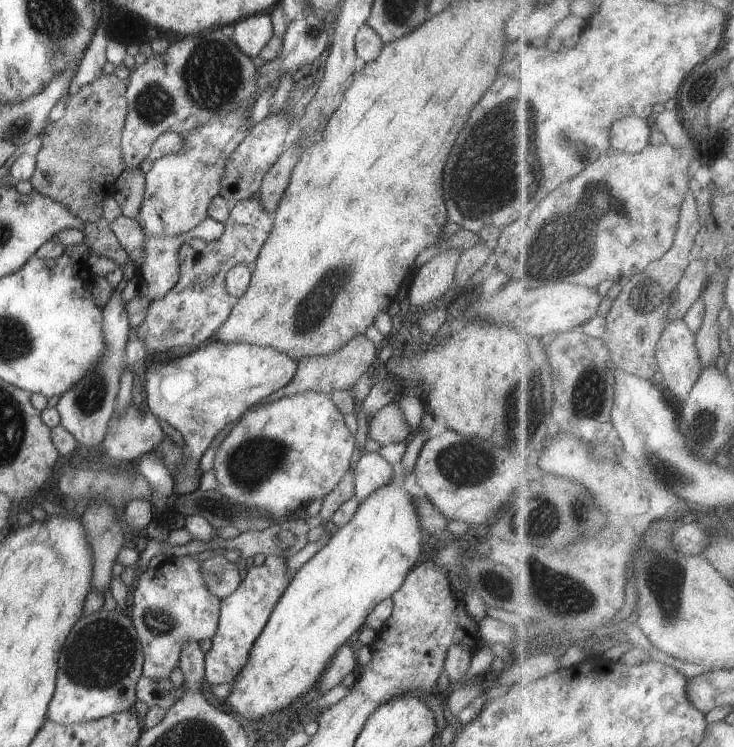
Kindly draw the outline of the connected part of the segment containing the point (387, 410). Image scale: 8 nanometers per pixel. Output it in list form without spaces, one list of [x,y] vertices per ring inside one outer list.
[[[390,401],[368,420],[368,438],[382,445],[407,442],[412,430],[397,402]]]

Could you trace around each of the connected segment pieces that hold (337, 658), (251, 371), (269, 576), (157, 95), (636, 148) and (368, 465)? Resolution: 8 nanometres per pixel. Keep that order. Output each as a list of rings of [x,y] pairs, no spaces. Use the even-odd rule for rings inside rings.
[[[352,641],[341,646],[334,655],[334,658],[328,663],[326,670],[321,674],[317,686],[322,694],[328,692],[334,686],[340,684],[343,678],[352,673],[358,661],[356,652],[350,645]]]
[[[215,339],[197,349],[151,359],[143,378],[146,408],[170,432],[177,435],[185,446],[185,462],[172,475],[175,483],[174,492],[181,495],[198,489],[202,474],[199,466],[200,457],[213,444],[219,432],[226,428],[226,424],[232,424],[248,409],[258,405],[262,399],[267,399],[273,392],[286,386],[296,374],[297,361],[275,348],[259,347],[251,343],[223,343]]]
[[[267,556],[262,565],[249,568],[238,588],[221,600],[219,623],[211,638],[212,646],[205,654],[205,679],[211,685],[232,683],[246,664],[254,641],[260,636],[271,612],[290,584],[287,560],[283,556]]]
[[[223,28],[188,35],[161,55],[152,55],[131,71],[127,81],[128,112],[121,136],[121,159],[133,169],[149,156],[152,143],[164,133],[184,136],[193,128],[223,117],[240,105],[252,108],[256,100],[257,67],[234,44]]]
[[[632,115],[617,122],[614,126],[613,146],[625,153],[641,153],[652,142],[652,130],[654,122],[648,119]]]
[[[365,452],[353,464],[355,476],[355,496],[368,498],[379,488],[385,487],[393,481],[397,473],[397,466],[392,466],[377,452]]]

